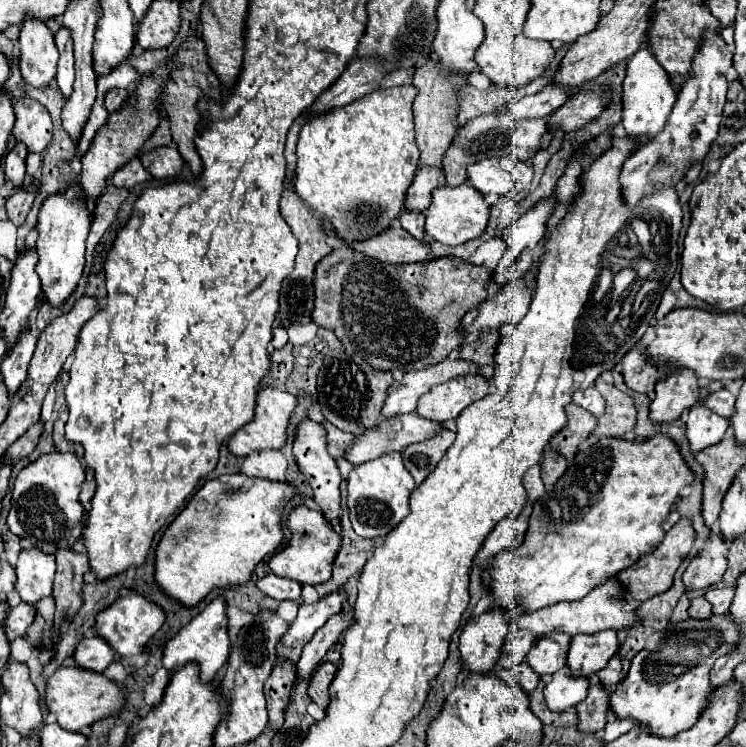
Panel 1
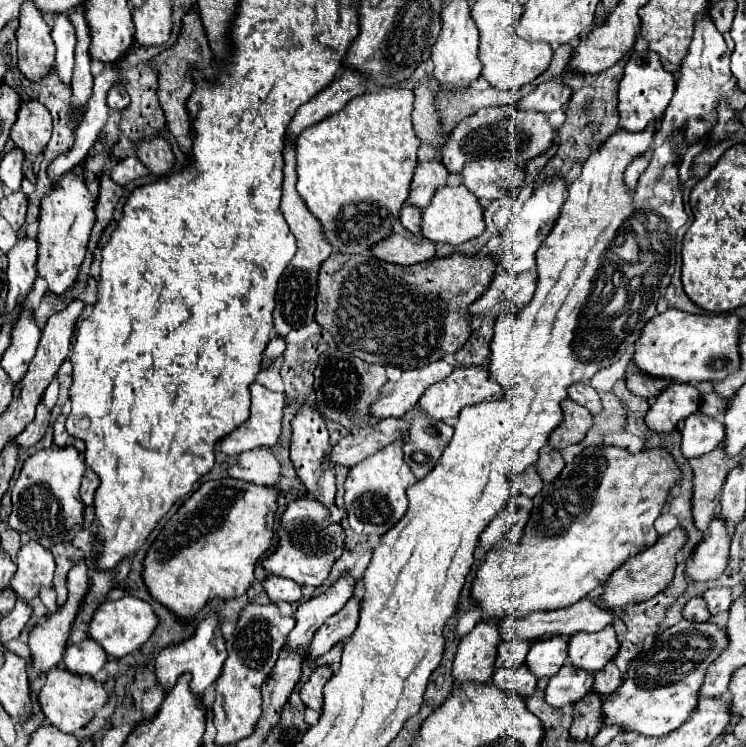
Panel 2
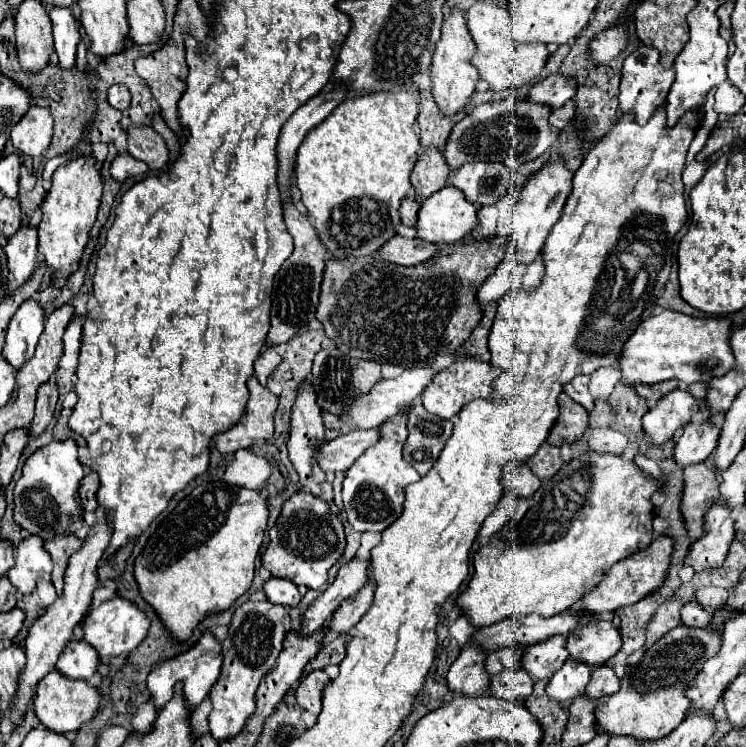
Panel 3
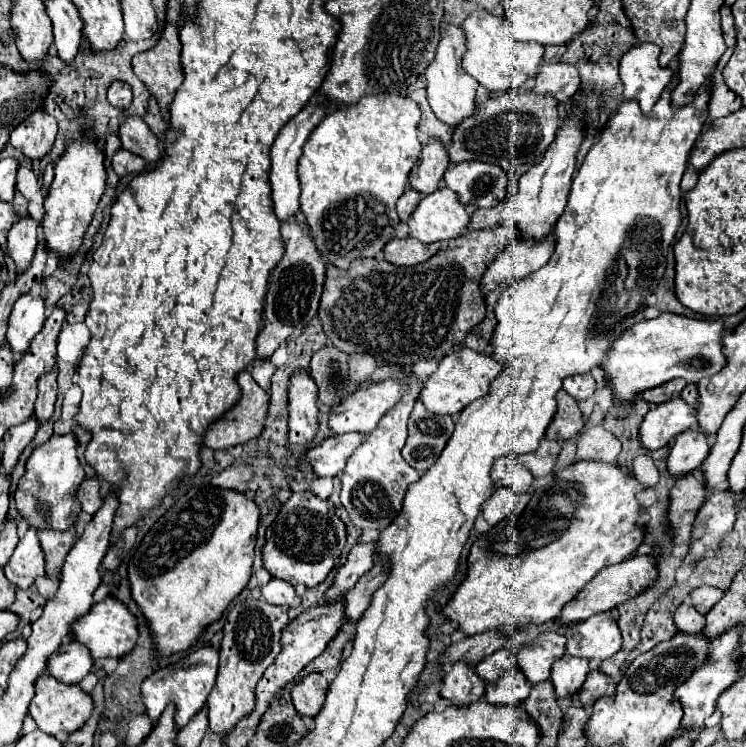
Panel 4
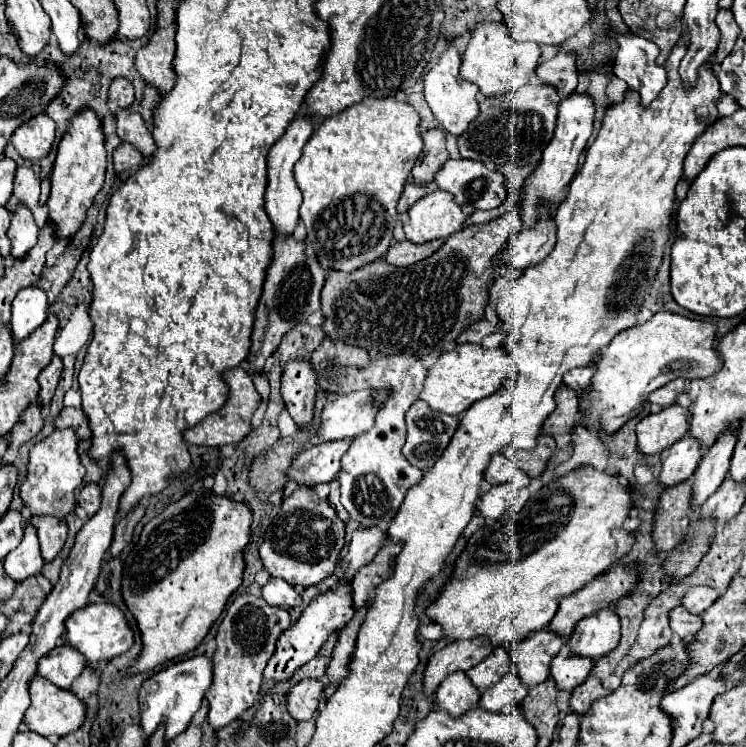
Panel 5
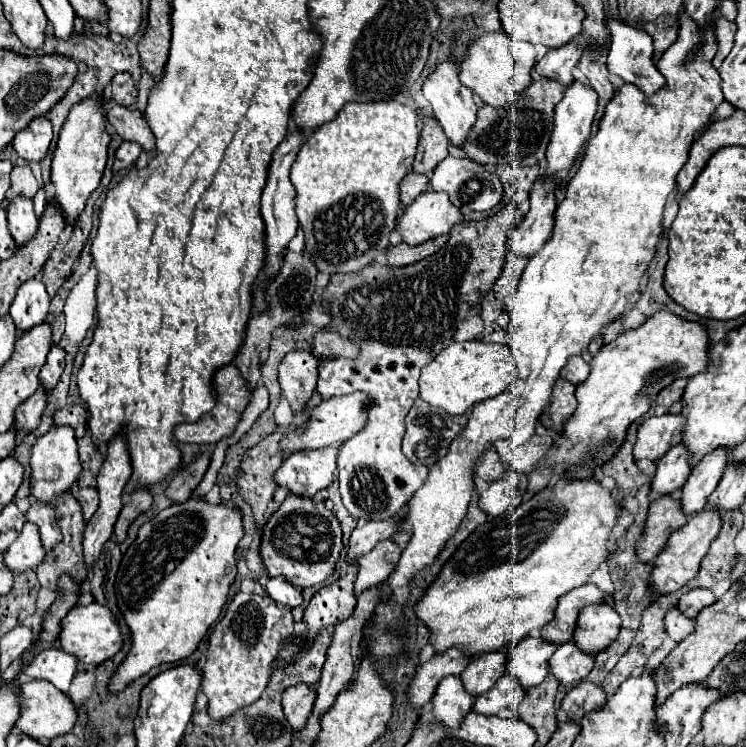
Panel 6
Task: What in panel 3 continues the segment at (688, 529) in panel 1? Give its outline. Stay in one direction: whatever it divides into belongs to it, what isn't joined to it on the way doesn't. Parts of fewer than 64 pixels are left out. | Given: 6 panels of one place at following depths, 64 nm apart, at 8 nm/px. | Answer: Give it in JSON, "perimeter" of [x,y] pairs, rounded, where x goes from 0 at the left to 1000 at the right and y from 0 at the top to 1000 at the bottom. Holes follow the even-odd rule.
{"perimeter":[[[901,718],[877,720],[877,726],[866,736],[858,736],[858,739],[831,750],[831,755],[823,755],[810,768],[810,776],[802,782],[802,787],[788,793],[783,798],[783,803],[777,803],[775,814],[783,814],[786,819],[799,819],[799,822],[823,819],[826,814],[834,814],[834,811],[842,811],[842,809],[853,809],[855,803],[877,795],[890,782],[890,776],[895,771],[901,739],[903,739],[903,720]]]}

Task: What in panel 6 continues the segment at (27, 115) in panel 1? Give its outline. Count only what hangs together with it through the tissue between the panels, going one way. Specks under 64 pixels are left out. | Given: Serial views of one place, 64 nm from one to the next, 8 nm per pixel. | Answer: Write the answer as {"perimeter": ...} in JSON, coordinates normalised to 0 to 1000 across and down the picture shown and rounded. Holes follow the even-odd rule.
{"perimeter":[[[51,155],[21,179],[16,195],[27,212],[38,217],[46,214],[54,217],[62,209],[67,190],[70,190],[70,163],[62,155]]]}

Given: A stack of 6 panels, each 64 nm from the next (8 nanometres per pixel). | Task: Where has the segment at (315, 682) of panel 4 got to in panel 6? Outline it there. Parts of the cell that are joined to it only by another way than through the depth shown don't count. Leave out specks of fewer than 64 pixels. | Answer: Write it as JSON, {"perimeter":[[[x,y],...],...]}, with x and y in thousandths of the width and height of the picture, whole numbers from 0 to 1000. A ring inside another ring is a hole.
{"perimeter":[[[399,913],[397,918],[389,918],[381,926],[378,932],[381,956],[394,977],[402,977],[410,972],[410,964],[421,948],[421,937],[424,937],[424,926],[418,924],[416,916],[408,916],[408,913]]]}

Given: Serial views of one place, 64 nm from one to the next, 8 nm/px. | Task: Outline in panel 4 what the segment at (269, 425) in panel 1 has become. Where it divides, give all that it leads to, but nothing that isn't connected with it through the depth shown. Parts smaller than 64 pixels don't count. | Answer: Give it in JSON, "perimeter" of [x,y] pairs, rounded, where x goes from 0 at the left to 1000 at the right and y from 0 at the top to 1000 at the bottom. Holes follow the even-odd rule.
{"perimeter":[[[335,498],[322,501],[322,519],[324,519],[324,533],[316,541],[316,546],[311,546],[311,552],[306,557],[295,560],[295,565],[290,565],[273,584],[273,594],[284,602],[306,602],[311,597],[330,594],[340,586],[349,586],[354,578],[357,554],[362,546],[362,527],[343,514],[343,509],[335,503]]]}

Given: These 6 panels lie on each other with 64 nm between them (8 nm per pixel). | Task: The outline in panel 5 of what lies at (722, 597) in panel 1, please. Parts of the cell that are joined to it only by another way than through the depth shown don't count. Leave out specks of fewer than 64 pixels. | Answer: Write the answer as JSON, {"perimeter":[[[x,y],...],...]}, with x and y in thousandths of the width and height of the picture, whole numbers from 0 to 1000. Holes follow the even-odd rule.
{"perimeter":[[[930,784],[930,787],[925,787],[925,790],[920,793],[914,809],[917,809],[917,814],[922,814],[928,822],[941,822],[946,814],[952,814],[952,811],[960,806],[962,798],[965,798],[965,795],[962,795],[957,787],[952,787],[952,784]]]}

